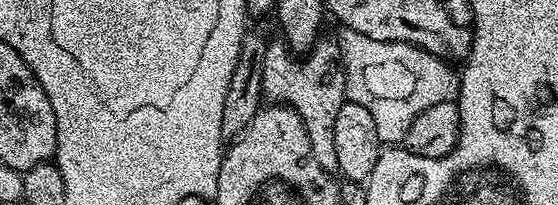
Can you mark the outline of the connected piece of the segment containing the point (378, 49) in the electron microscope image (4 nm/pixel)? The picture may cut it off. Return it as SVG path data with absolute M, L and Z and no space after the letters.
M345 29L339 30L339 35L336 35L336 42L338 47L342 51L342 68L344 69L344 73L346 74L346 97L347 100L351 103L355 103L356 105L364 105L364 109L368 109L368 113L372 113L372 121L376 121L376 133L378 134L378 140L383 143L383 145L398 145L405 140L406 134L408 133L408 129L412 125L412 121L416 121L416 117L420 117L420 113L424 113L424 109L428 109L432 105L436 105L437 103L448 103L454 100L457 100L458 97L458 81L460 78L459 72L457 70L453 71L451 64L444 59L437 59L435 55L432 53L428 53L422 47L413 47L411 43L393 43L392 41L372 41L372 37L364 37L364 33L356 33L355 31L348 31Z

